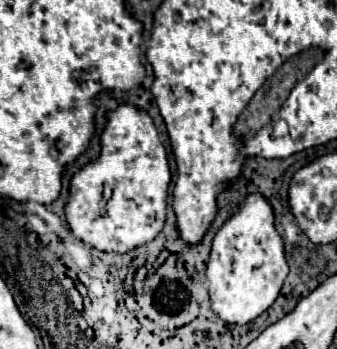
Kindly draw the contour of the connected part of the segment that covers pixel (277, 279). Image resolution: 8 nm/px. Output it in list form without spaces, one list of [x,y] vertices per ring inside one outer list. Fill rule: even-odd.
[[[246,199],[232,219],[228,219],[214,237],[208,261],[210,307],[226,323],[246,325],[262,315],[278,297],[288,275],[282,237],[274,229],[274,213],[266,199]]]

